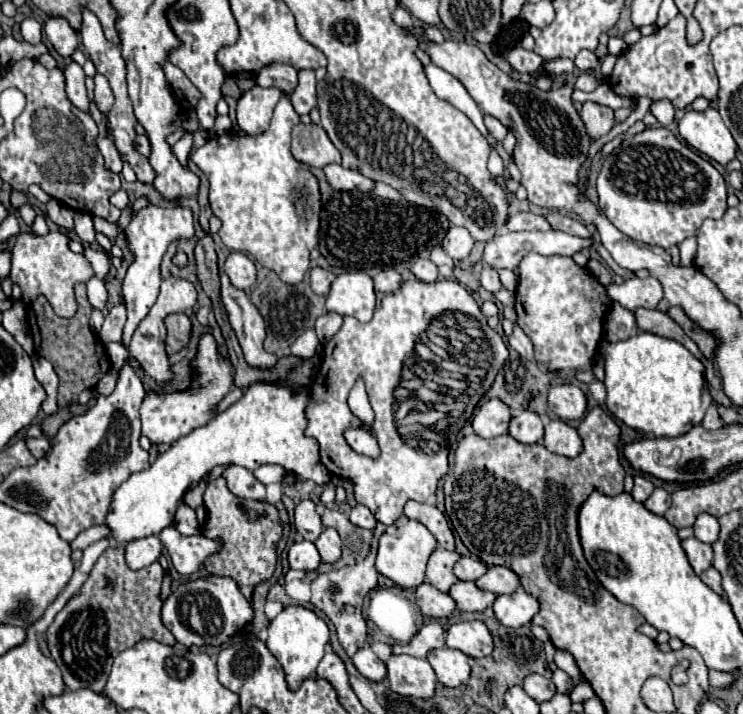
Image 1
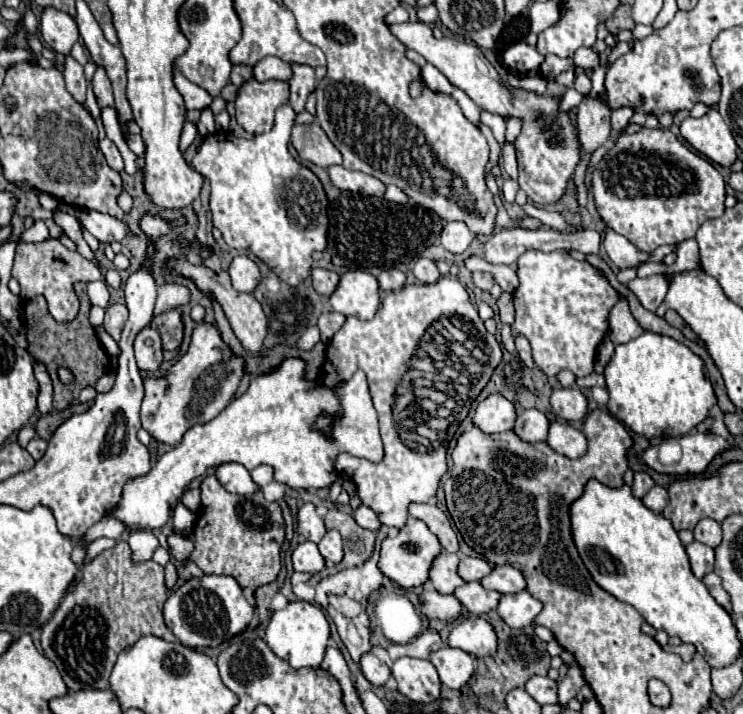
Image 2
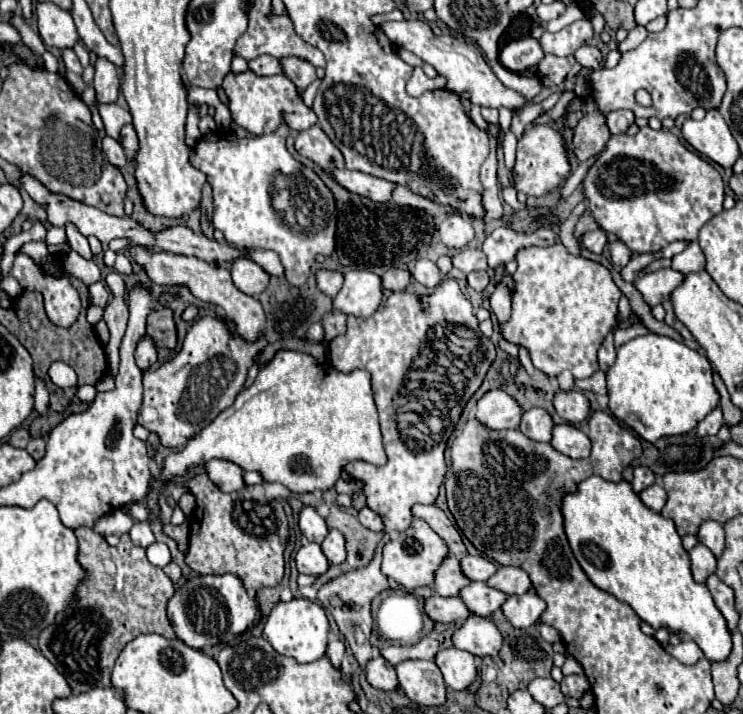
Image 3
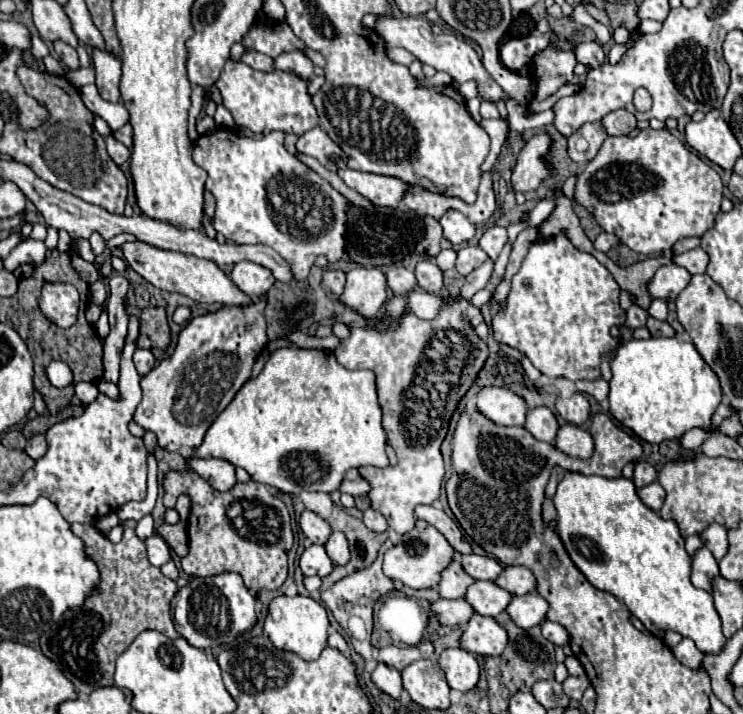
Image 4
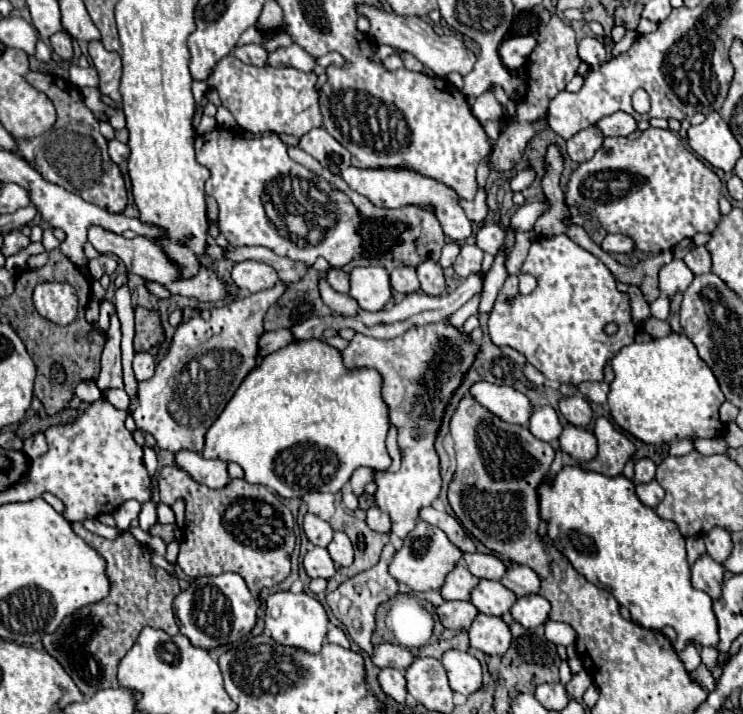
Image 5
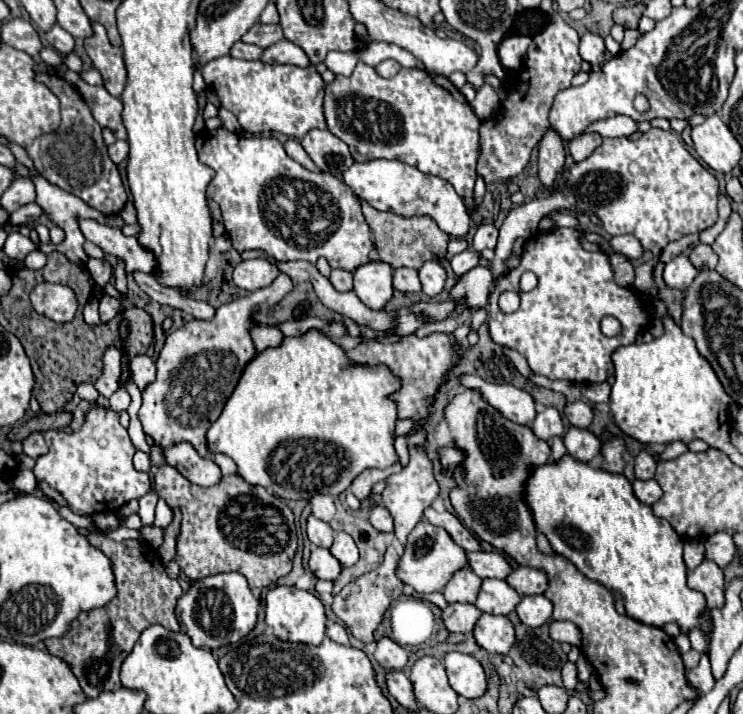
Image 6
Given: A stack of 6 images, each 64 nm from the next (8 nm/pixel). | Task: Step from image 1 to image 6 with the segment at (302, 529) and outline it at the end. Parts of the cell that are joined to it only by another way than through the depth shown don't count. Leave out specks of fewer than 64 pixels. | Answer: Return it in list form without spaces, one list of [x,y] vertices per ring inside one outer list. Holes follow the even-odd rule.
[[[308,516],[308,526],[306,526],[306,534],[308,534],[308,540],[314,544],[314,546],[322,546],[322,548],[330,548],[332,542],[334,542],[334,534],[332,534],[332,528],[314,518],[314,516]]]

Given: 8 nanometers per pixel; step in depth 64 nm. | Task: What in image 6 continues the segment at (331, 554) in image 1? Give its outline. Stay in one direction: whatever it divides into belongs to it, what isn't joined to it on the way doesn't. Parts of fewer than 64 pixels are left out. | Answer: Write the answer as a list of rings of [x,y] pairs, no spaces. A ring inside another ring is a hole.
[[[338,532],[334,536],[334,544],[330,548],[332,556],[336,560],[340,560],[342,566],[354,566],[358,562],[358,550],[356,550],[356,542],[352,536],[344,534],[344,532]]]

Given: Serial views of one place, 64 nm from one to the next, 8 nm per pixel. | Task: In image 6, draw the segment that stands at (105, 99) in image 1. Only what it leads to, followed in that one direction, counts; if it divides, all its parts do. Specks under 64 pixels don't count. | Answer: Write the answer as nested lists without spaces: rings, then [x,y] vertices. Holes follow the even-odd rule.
[[[92,22],[92,30],[94,30],[94,34],[84,40],[86,54],[94,62],[96,70],[102,74],[104,88],[112,96],[120,98],[124,92],[126,76],[128,76],[122,50],[120,50],[120,46],[112,46],[112,42],[108,40],[108,34],[106,34],[104,26],[100,26],[100,22]]]

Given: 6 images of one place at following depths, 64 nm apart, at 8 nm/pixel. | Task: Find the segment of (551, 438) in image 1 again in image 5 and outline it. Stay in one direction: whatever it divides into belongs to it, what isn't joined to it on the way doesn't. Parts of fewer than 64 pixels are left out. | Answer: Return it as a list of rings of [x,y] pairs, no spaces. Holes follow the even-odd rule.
[[[568,424],[558,438],[558,444],[564,452],[568,452],[576,462],[590,462],[598,454],[598,442],[592,432],[586,428],[578,428]]]

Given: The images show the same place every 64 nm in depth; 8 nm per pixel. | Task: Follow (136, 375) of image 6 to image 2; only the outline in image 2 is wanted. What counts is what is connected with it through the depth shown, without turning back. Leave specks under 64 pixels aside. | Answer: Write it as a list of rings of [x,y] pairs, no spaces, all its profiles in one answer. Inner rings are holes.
[[[144,328],[134,340],[134,354],[140,370],[156,370],[162,362],[160,336],[154,330]]]

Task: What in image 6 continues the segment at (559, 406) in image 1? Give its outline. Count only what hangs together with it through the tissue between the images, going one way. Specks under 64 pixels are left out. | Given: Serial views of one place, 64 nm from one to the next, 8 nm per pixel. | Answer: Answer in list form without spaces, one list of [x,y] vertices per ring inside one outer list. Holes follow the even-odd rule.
[[[576,400],[572,404],[566,404],[566,410],[564,410],[568,422],[576,428],[588,428],[592,424],[592,406],[584,400]]]

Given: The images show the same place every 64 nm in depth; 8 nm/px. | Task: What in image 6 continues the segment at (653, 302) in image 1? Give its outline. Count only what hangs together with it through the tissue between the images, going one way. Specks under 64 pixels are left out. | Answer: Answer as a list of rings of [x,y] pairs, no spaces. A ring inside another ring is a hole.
[[[686,254],[676,256],[674,260],[670,260],[664,268],[664,282],[670,288],[678,288],[678,290],[686,290],[692,280],[696,278],[698,268],[690,262],[690,258]]]

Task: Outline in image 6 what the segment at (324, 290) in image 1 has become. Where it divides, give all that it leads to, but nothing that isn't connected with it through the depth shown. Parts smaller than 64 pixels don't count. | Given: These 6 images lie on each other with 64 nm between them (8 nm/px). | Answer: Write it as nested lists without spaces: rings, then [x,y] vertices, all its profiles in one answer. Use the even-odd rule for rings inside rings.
[[[332,270],[330,282],[332,282],[332,286],[336,290],[348,292],[348,290],[352,290],[352,272],[348,272],[348,270]]]

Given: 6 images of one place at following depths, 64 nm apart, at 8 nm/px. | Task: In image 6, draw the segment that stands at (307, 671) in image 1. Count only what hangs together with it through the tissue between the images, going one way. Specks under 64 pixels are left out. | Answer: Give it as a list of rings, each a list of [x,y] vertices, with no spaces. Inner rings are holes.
[[[274,586],[266,596],[266,624],[272,632],[284,642],[302,642],[302,644],[320,644],[326,628],[326,614],[322,602],[296,586]]]

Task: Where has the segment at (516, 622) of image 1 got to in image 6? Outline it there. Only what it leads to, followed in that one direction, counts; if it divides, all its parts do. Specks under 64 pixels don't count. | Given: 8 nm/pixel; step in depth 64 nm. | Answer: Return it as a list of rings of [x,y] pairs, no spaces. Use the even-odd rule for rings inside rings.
[[[542,594],[540,596],[524,596],[522,602],[516,606],[516,612],[518,612],[522,624],[526,624],[530,628],[538,628],[550,620],[552,602]]]

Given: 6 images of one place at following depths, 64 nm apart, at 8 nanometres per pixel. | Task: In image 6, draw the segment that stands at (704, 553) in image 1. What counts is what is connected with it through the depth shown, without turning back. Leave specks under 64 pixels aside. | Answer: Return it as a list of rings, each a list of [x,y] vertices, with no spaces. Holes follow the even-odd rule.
[[[704,560],[698,568],[688,572],[688,586],[704,594],[706,612],[724,606],[724,574],[714,562]]]

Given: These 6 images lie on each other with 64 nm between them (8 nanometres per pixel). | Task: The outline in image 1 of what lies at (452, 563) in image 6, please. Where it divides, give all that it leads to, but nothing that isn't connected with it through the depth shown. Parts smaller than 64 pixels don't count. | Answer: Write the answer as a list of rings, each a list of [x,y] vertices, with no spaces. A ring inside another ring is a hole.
[[[406,520],[396,528],[394,534],[384,532],[378,544],[378,558],[376,570],[396,582],[400,588],[418,588],[426,580],[426,564],[430,554],[436,550],[436,538],[428,532],[428,528],[416,520]]]

